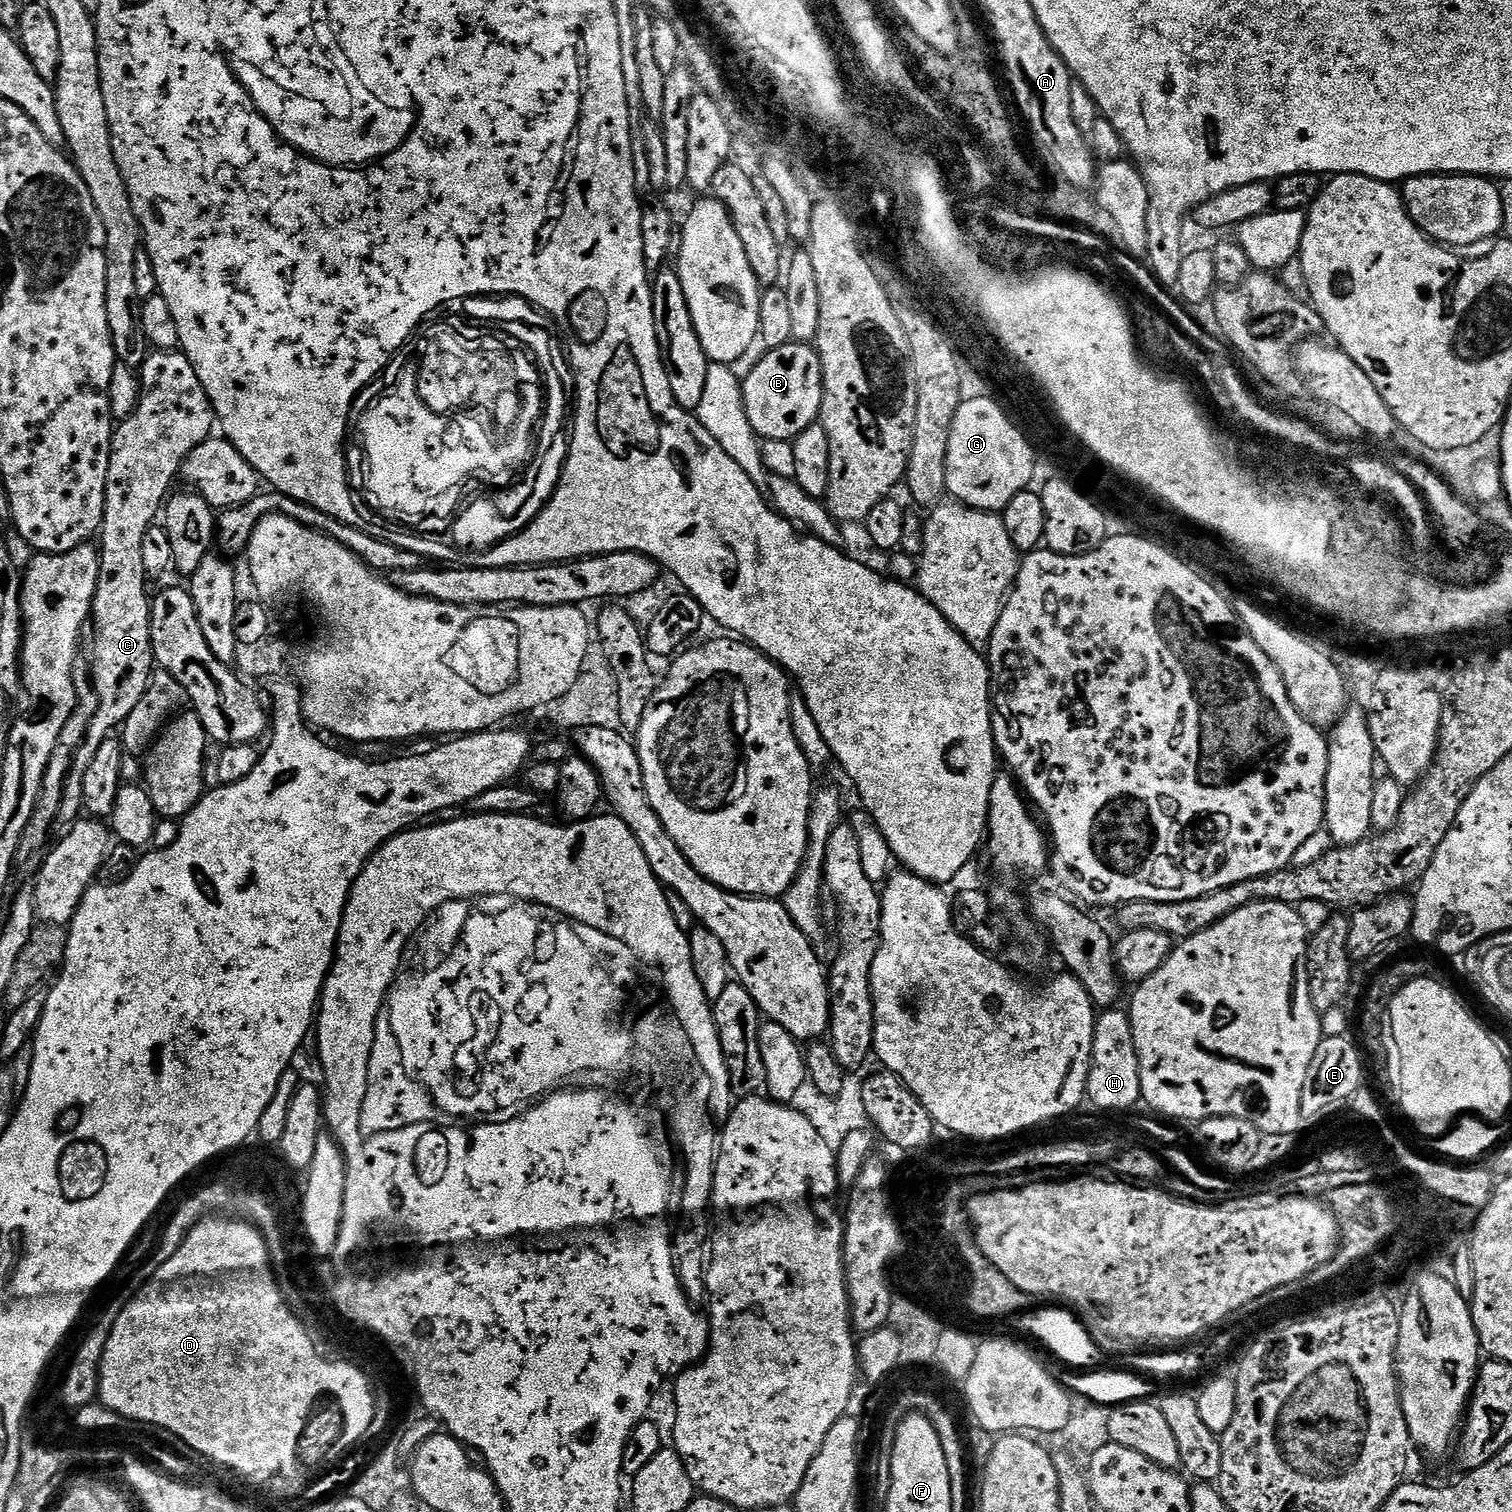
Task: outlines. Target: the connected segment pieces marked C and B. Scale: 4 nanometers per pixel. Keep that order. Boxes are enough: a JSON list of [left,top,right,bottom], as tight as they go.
[[59,351,217,822],[742,340,824,443]]

